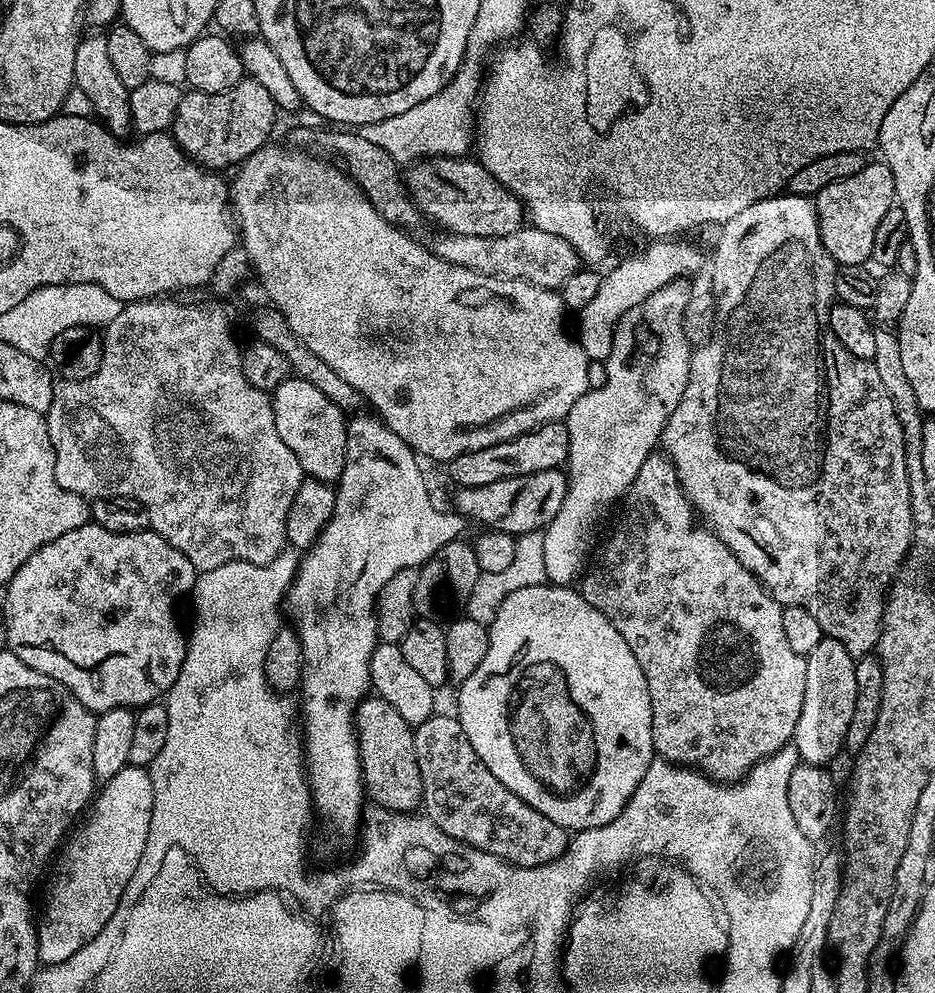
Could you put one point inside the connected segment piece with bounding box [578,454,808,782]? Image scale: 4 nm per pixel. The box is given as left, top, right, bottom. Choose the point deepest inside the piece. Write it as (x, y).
(726, 689)

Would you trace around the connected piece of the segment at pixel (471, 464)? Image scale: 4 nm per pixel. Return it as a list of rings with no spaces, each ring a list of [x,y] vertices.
[[[564,422],[539,424],[534,430],[523,432],[518,438],[498,442],[494,446],[486,446],[482,450],[470,450],[466,454],[458,454],[458,458],[447,461],[448,476],[453,480],[453,485],[469,488],[470,486],[490,486],[490,482],[498,482],[502,478],[518,478],[522,474],[538,474],[542,470],[563,469],[568,462],[570,438],[568,426]]]

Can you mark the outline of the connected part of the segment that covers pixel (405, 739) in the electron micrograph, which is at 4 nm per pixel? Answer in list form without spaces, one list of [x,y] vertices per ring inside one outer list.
[[[375,694],[365,696],[356,707],[355,722],[367,799],[391,812],[415,813],[423,805],[424,791],[418,758],[414,758],[413,725],[408,724],[390,702]]]

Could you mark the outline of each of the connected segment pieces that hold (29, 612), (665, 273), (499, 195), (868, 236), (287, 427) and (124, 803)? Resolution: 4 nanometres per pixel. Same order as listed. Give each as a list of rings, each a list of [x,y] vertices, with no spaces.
[[[86,523],[78,526],[78,530],[70,530],[70,534],[62,534],[62,538],[54,538],[54,542],[46,542],[26,562],[22,562],[20,569],[10,578],[6,586],[8,592],[4,596],[4,636],[8,639],[7,651],[13,652],[26,666],[54,678],[54,682],[62,682],[82,706],[86,706],[93,714],[109,712],[115,708],[130,708],[139,710],[146,704],[155,704],[161,698],[167,697],[168,691],[174,686],[178,678],[178,670],[186,658],[188,649],[188,636],[180,629],[180,620],[176,617],[176,603],[183,596],[187,597],[196,585],[198,573],[196,567],[170,542],[162,539],[157,532],[135,532],[134,534],[114,534],[102,526],[94,523]]]
[[[656,240],[649,248],[644,248],[637,254],[636,260],[624,260],[617,268],[612,268],[601,279],[598,294],[584,308],[579,309],[580,333],[578,339],[582,350],[586,350],[589,361],[605,361],[610,354],[610,346],[614,342],[614,330],[626,314],[638,302],[646,302],[650,294],[662,290],[675,280],[692,278],[692,275],[706,264],[706,256],[699,252],[692,244],[680,240]]]
[[[434,156],[413,163],[406,172],[406,185],[417,212],[441,224],[445,233],[474,238],[498,238],[514,234],[514,230],[525,227],[524,204],[499,184],[483,168],[479,159]]]
[[[883,162],[865,163],[858,174],[830,182],[814,198],[816,218],[820,238],[825,250],[832,255],[837,265],[867,265],[874,250],[874,233],[878,231],[878,222],[886,215],[886,210],[894,206],[896,187],[894,174],[890,174],[888,165]]]
[[[299,378],[283,380],[271,397],[278,438],[294,450],[294,458],[298,458],[305,477],[321,480],[324,484],[339,481],[344,469],[348,437],[344,409],[330,402],[330,398],[326,398],[326,394],[319,392],[315,386],[310,386],[310,382]]]
[[[125,766],[114,778],[103,781],[83,817],[84,825],[67,837],[60,861],[59,856],[55,861],[56,873],[44,904],[45,924],[36,929],[41,965],[66,962],[110,922],[110,914],[118,910],[122,890],[126,890],[126,882],[130,882],[142,850],[146,850],[153,814],[154,786],[147,768]]]

